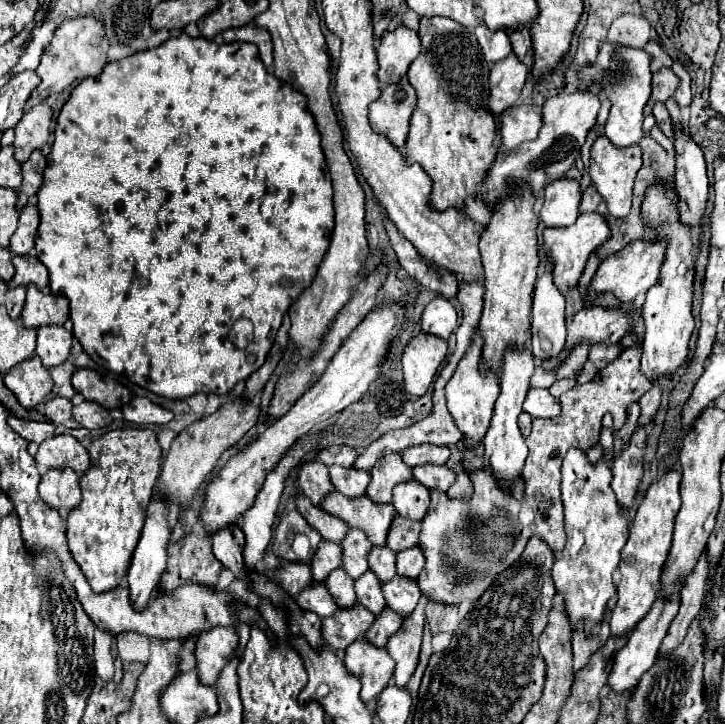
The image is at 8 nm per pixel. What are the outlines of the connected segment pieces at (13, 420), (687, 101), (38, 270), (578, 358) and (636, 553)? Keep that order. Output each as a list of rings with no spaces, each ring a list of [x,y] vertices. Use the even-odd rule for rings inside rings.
[[[9,417],[9,425],[13,431],[17,431],[21,437],[25,437],[27,441],[35,441],[35,443],[43,443],[45,439],[55,437],[55,425],[45,421],[45,423],[35,423],[35,421],[23,421],[17,417]]]
[[[675,63],[671,69],[681,77],[681,85],[675,91],[675,101],[677,101],[679,107],[689,107],[691,105],[691,87],[689,87],[691,79],[689,79],[689,73],[679,63]]]
[[[33,253],[13,257],[13,265],[15,265],[15,277],[7,283],[11,289],[29,283],[37,285],[37,289],[45,289],[49,285],[49,271],[47,267],[41,265],[41,261]]]
[[[589,341],[577,343],[577,345],[569,351],[567,359],[559,365],[559,369],[557,369],[559,379],[561,379],[561,377],[577,377],[579,371],[583,369],[583,363],[588,359],[589,349],[591,349]]]
[[[671,469],[663,473],[651,487],[647,489],[637,515],[633,519],[633,525],[629,529],[629,541],[625,543],[621,551],[621,581],[617,585],[617,603],[611,611],[611,635],[623,635],[631,631],[643,617],[649,613],[651,605],[657,599],[659,591],[659,575],[663,569],[663,563],[667,559],[669,547],[671,547],[671,535],[673,535],[673,519],[681,507],[679,497],[679,481],[681,471]]]

